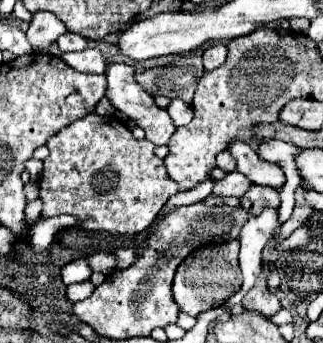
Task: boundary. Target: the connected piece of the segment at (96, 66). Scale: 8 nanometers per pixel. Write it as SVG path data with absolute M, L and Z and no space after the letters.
M95 45L87 47L83 51L77 51L77 53L61 53L61 59L69 67L73 67L75 71L81 71L81 73L101 75L105 71L105 57Z

